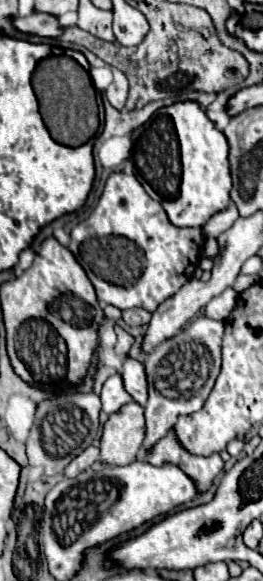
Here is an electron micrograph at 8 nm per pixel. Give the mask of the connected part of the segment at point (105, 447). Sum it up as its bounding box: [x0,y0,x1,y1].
[100,403,146,465]

